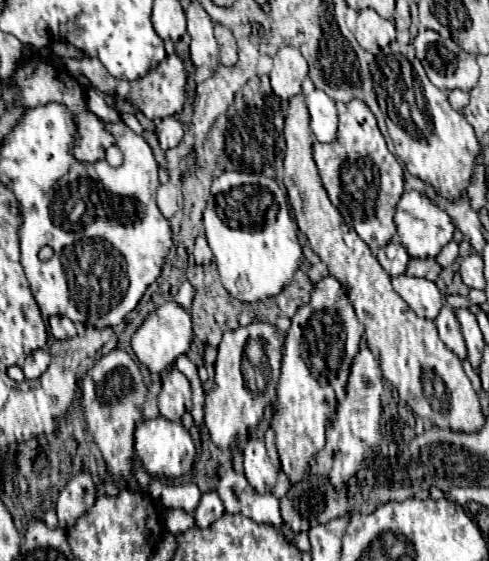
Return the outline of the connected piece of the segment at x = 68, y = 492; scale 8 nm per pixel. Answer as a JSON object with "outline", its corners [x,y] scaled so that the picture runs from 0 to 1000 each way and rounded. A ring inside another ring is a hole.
{"outline":[[[186,845],[170,848],[149,848],[137,866],[121,877],[117,891],[117,920],[121,920],[121,938],[125,941],[145,941],[153,938],[153,927],[190,902],[194,888],[202,884],[198,863],[186,852]]]}

